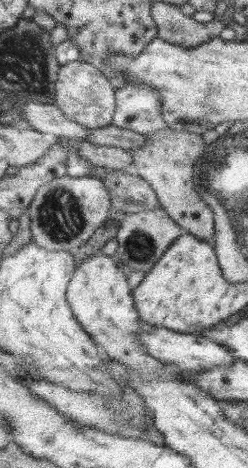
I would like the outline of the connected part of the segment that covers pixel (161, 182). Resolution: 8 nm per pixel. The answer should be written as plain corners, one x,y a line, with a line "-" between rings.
167,127
147,136
149,138
147,144
132,151
133,170
152,185
161,206
178,226
215,246
217,230
214,226
213,208
201,197
201,194
198,194
195,187
196,164
208,151
208,144
203,135
185,130
178,132

